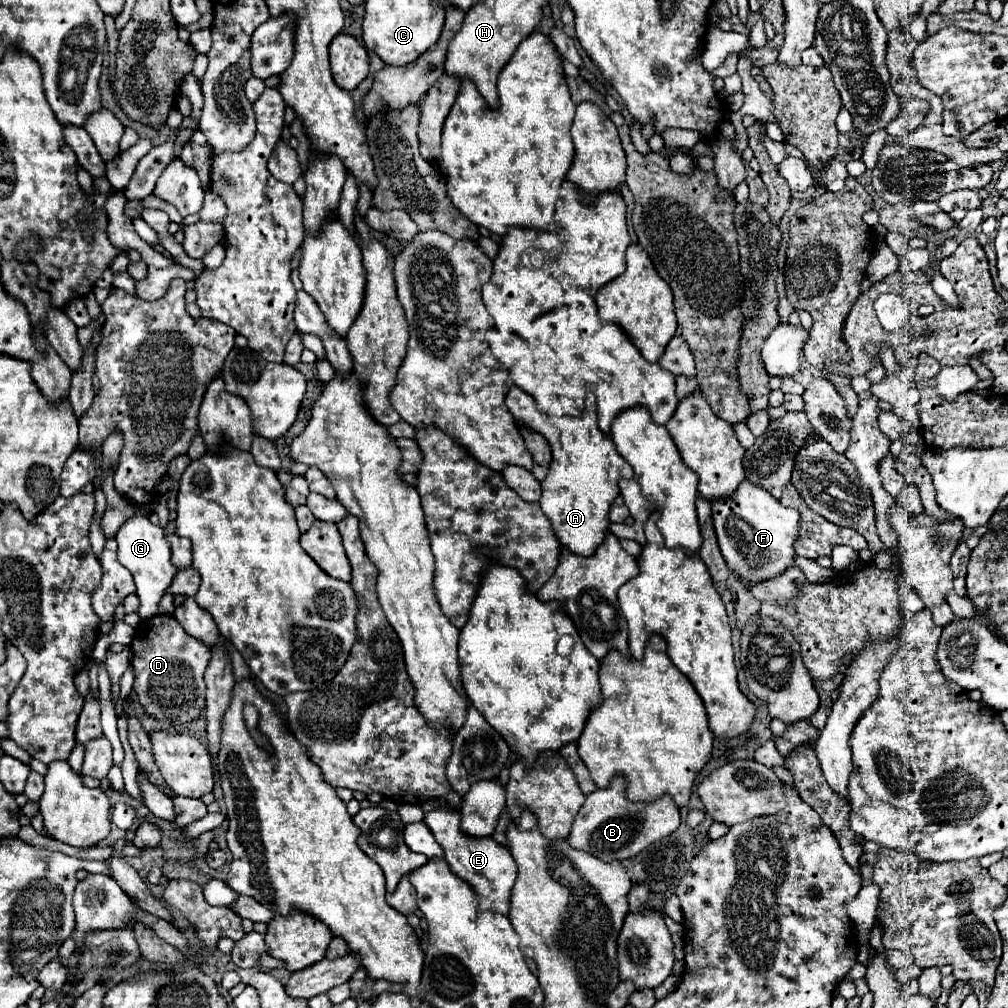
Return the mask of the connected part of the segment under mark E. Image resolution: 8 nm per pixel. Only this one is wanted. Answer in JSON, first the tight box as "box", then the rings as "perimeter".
{"box":[424,807,514,915],"perimeter":[[[436,807],[424,815],[424,823],[434,833],[436,841],[444,849],[444,857],[450,869],[468,881],[482,897],[482,909],[492,909],[508,915],[510,889],[514,885],[514,859],[506,853],[506,847],[496,843],[492,837],[468,837],[460,829],[460,811],[454,807]]]}

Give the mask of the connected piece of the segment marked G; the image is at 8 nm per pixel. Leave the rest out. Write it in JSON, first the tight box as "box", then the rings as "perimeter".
{"box":[116,507,176,619],"perimeter":[[[136,507],[134,515],[130,519],[126,519],[124,525],[118,529],[116,543],[118,543],[118,561],[134,575],[136,595],[140,599],[138,615],[142,619],[150,619],[156,615],[158,603],[176,575],[176,569],[170,563],[170,543],[166,541],[164,529],[160,525],[154,525],[148,519],[146,507]]]}

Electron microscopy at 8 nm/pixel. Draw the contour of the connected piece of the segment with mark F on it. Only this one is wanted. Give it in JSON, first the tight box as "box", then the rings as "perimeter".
{"box":[712,481,800,587],"perimeter":[[[744,481],[738,487],[738,493],[734,493],[734,501],[712,503],[712,519],[724,561],[744,587],[774,579],[794,565],[794,543],[800,535],[800,513],[796,509],[782,507],[778,499],[766,493],[766,489],[758,489],[758,485]]]}

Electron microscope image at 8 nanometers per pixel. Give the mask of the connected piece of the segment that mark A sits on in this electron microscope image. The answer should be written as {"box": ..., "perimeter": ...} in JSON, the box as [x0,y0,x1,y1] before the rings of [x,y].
{"box":[506,385,634,557],"perimeter":[[[516,385],[506,395],[506,407],[522,429],[540,433],[552,447],[552,465],[544,479],[540,507],[552,521],[562,547],[584,557],[594,553],[594,547],[602,543],[608,529],[608,509],[620,493],[618,481],[634,477],[630,463],[616,451],[612,437],[600,431],[597,415],[592,411],[584,411],[580,417],[550,417],[538,409],[532,395]]]}

